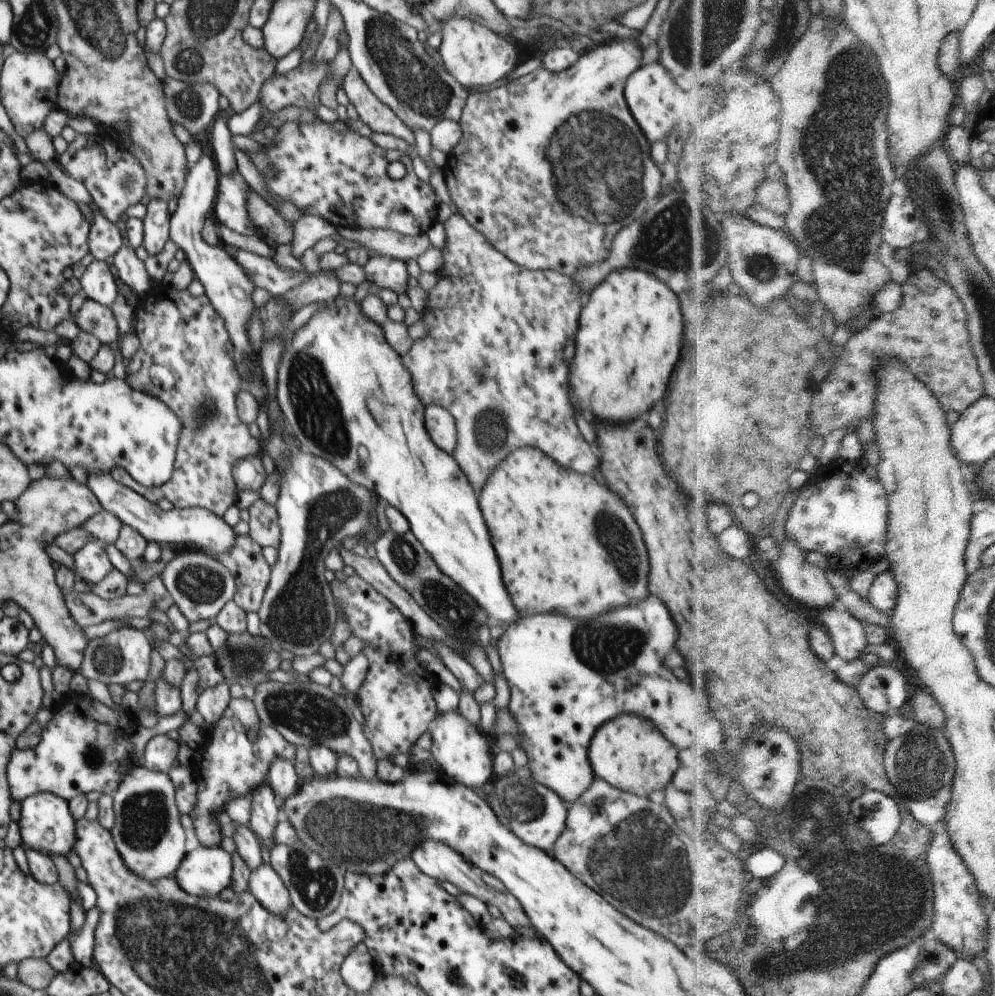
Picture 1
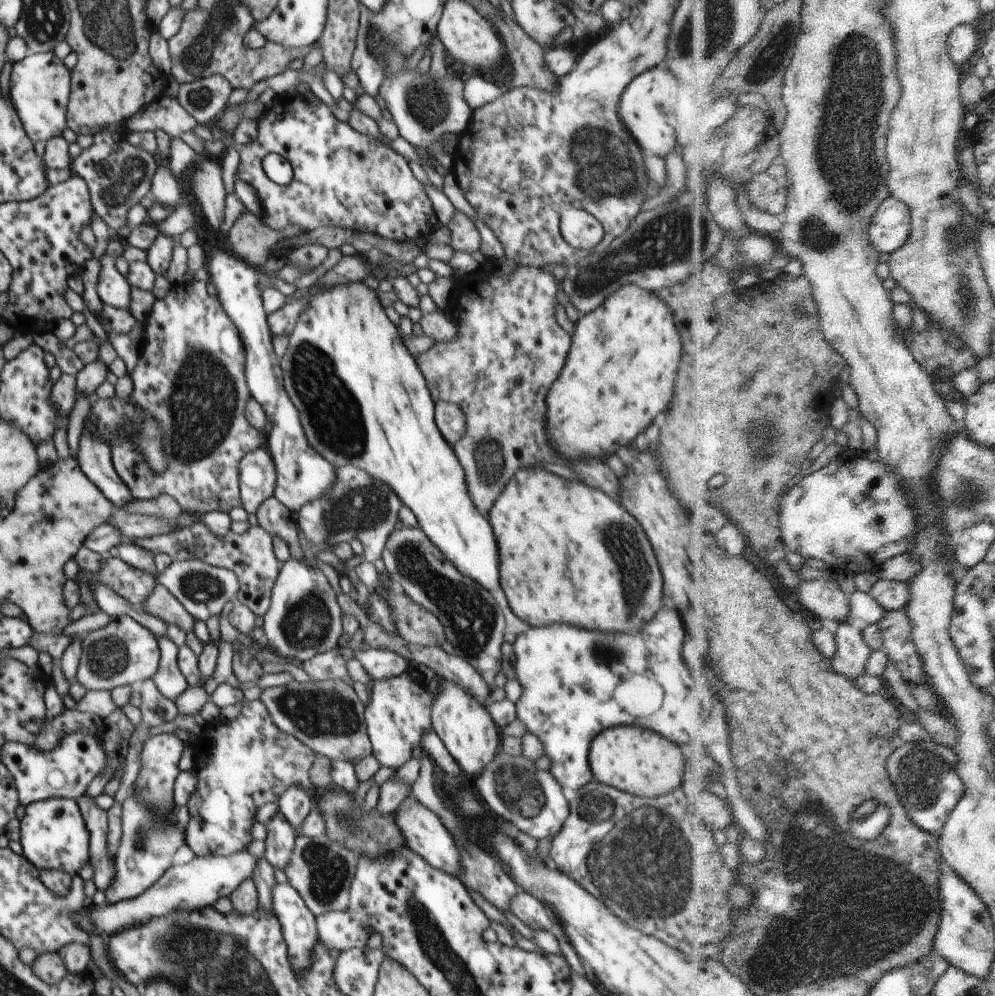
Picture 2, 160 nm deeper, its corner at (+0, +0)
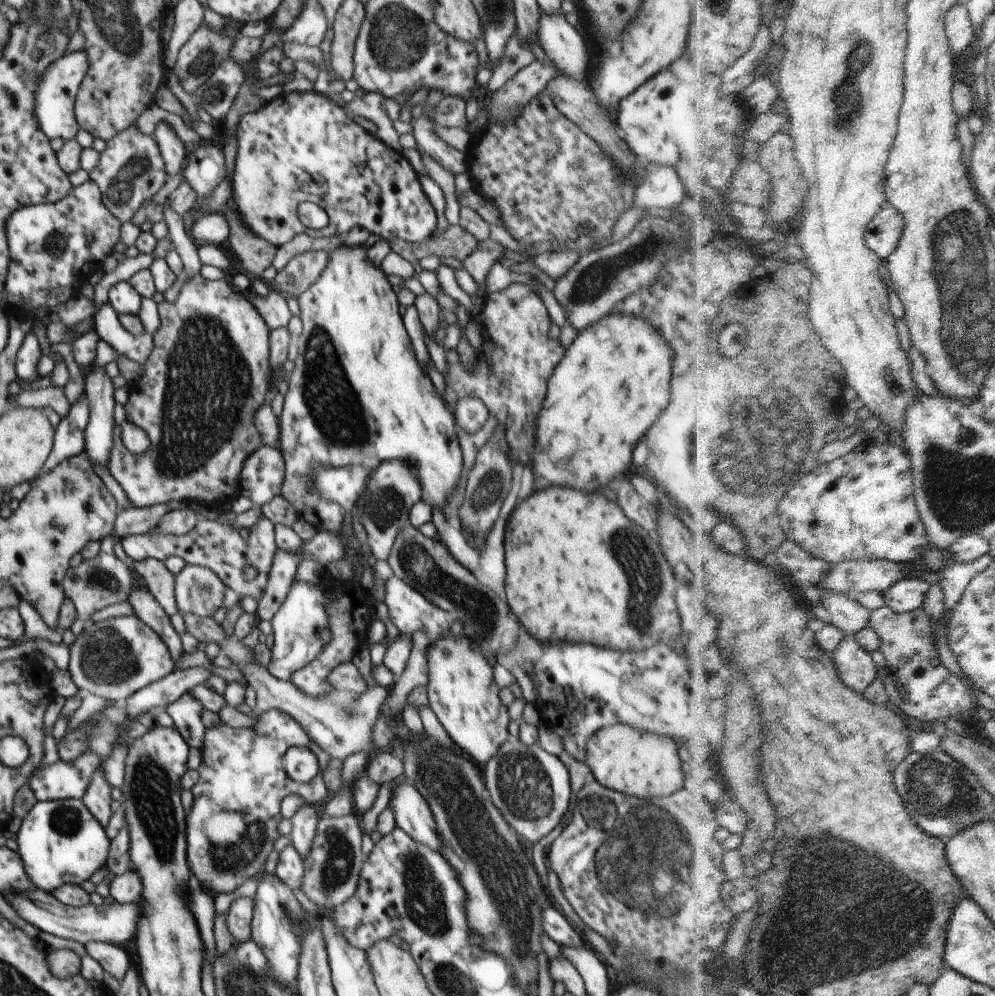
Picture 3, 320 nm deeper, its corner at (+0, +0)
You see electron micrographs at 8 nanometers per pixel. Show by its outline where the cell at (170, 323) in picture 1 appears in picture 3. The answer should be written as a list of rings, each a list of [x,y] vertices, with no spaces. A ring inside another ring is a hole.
[[[201,274],[188,278],[174,303],[160,302],[158,314],[161,326],[153,335],[152,354],[143,365],[136,390],[124,404],[126,421],[142,428],[150,440],[150,448],[142,454],[131,454],[122,443],[121,426],[113,431],[113,444],[108,458],[108,471],[124,490],[132,507],[152,507],[178,500],[228,506],[241,492],[240,480],[244,462],[261,445],[254,424],[256,410],[269,399],[270,329],[258,310],[236,294],[228,282],[205,280]]]

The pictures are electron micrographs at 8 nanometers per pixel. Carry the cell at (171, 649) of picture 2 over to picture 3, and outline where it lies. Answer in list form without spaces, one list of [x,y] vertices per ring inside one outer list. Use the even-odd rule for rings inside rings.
[[[132,569],[132,574],[138,578],[132,588],[132,594],[129,596],[134,613],[160,636],[160,640],[166,644],[166,648],[172,656],[174,666],[178,669],[179,659],[184,654],[181,636],[174,630],[170,624],[169,615],[158,606],[158,602],[154,600],[154,596],[150,594],[138,572]]]

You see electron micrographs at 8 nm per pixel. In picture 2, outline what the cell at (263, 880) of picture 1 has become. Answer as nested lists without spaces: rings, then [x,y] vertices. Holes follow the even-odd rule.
[[[277,883],[273,888],[272,896],[273,912],[281,924],[291,967],[297,975],[303,975],[312,966],[313,948],[320,942],[317,931],[317,917],[304,902],[300,893],[294,890],[294,887],[289,883]]]

